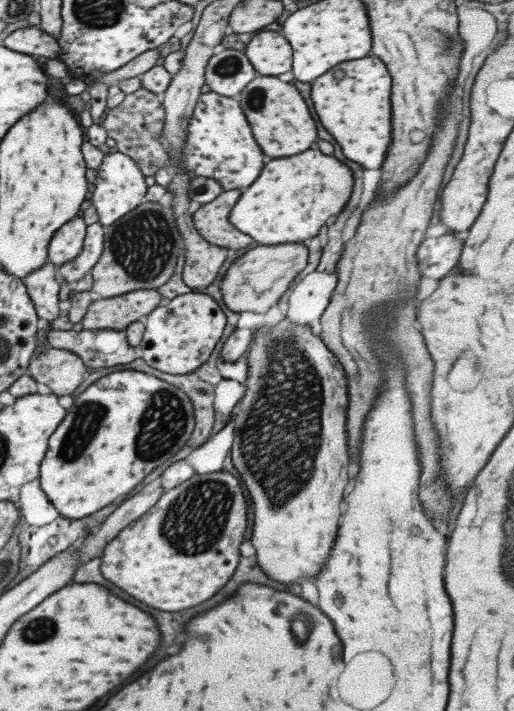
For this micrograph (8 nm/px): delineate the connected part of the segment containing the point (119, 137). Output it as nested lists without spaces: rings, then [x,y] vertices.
[[[141,87],[136,92],[128,94],[125,99],[106,114],[102,126],[107,135],[114,138],[118,152],[136,161],[138,168],[145,176],[156,174],[160,168],[169,168],[170,160],[162,138],[165,125],[165,108],[161,96]]]

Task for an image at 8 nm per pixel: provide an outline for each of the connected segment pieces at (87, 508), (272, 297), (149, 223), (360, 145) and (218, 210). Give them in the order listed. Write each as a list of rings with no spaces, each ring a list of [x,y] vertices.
[[[114,370],[74,399],[66,417],[50,436],[40,468],[42,490],[60,510],[60,516],[74,520],[90,516],[112,504],[118,496],[134,490],[154,468],[170,460],[185,445],[194,427],[195,410],[191,398],[183,390],[145,372]]]
[[[284,243],[258,245],[237,258],[220,279],[220,291],[224,305],[231,311],[264,314],[277,304],[280,297],[290,288],[296,276],[307,265],[309,250],[306,243]]]
[[[143,202],[106,226],[104,245],[104,252],[90,272],[93,276],[92,292],[99,299],[137,289],[158,290],[173,275],[178,257],[185,254],[185,242],[174,211],[158,202]]]
[[[378,58],[348,60],[330,68],[320,80],[312,82],[312,100],[324,128],[340,144],[346,158],[365,169],[376,170],[387,155],[392,138],[390,122],[390,74]]]
[[[241,189],[222,191],[214,200],[195,206],[193,210],[194,228],[210,244],[225,248],[246,248],[254,239],[240,232],[229,221],[229,214],[240,198]]]

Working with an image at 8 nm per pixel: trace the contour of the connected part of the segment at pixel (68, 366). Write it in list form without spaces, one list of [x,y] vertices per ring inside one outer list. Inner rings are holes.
[[[50,348],[46,352],[32,355],[28,374],[36,382],[46,385],[48,392],[60,397],[71,395],[88,371],[89,368],[77,354]]]

